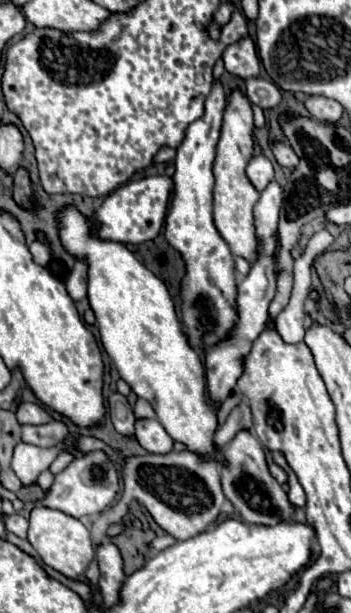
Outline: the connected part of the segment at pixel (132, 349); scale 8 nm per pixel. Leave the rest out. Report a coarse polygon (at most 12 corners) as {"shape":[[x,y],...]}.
{"shape":[[75,206],[105,352],[191,452],[219,460],[203,364],[167,286]]}

